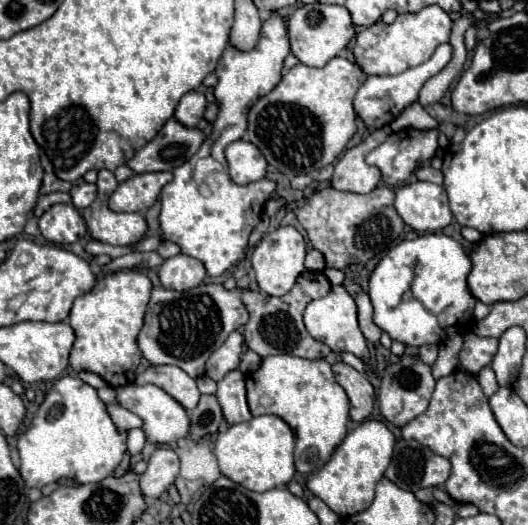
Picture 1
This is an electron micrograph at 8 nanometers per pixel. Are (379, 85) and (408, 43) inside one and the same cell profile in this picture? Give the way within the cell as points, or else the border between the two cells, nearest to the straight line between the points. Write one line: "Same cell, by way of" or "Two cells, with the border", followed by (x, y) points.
Two cells, with the border (364, 76), (401, 74), (401, 72), (405, 72), (409, 68), (423, 64), (423, 62), (431, 58), (441, 44), (449, 43)

